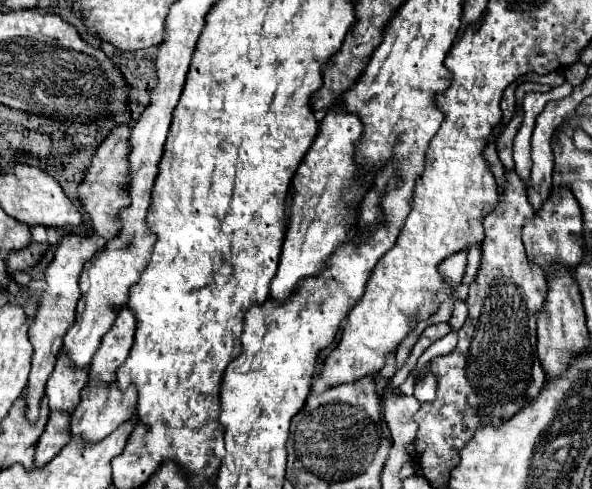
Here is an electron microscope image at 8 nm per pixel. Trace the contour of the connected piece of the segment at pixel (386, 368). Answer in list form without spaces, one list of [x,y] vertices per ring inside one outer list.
[[[393,351],[393,353],[387,355],[385,365],[383,365],[383,369],[379,371],[379,375],[381,375],[387,383],[391,383],[391,377],[395,375],[395,369],[397,369],[397,365],[395,365],[395,351]]]

